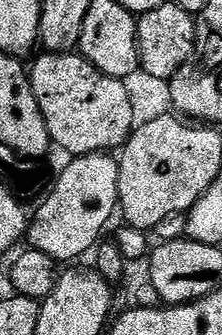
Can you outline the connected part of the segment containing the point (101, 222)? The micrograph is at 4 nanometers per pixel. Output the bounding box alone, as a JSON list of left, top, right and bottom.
[28,152,118,255]

